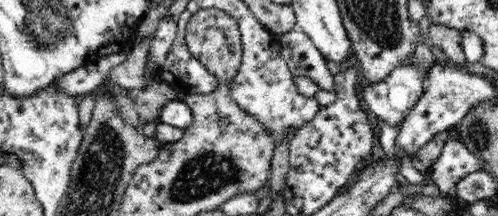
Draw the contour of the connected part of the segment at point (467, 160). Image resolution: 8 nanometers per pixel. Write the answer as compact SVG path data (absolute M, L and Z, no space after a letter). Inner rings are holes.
M461 140L448 141L427 172L442 195L456 197L456 183L468 173L482 171L482 162Z

